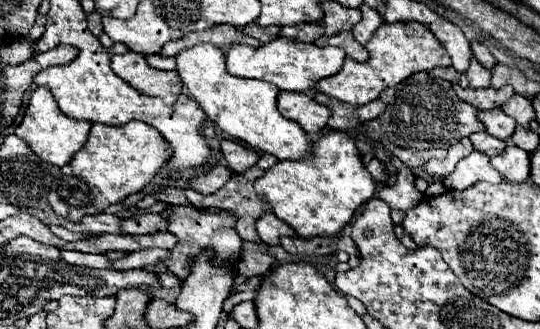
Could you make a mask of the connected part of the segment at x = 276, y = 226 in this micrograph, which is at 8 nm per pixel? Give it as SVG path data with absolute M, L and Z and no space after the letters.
M263 213L257 219L257 233L259 233L261 241L267 245L279 245L279 239L283 235L287 235L287 237L295 235L295 231L281 219L277 219L273 213Z

